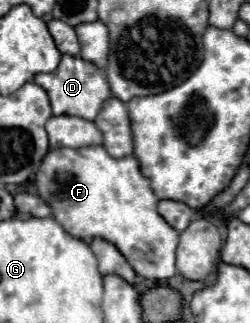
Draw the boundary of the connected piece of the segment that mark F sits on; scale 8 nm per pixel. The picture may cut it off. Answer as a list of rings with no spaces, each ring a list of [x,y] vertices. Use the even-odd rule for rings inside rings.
[[[102,145],[50,149],[36,171],[36,187],[70,235],[108,239],[144,279],[164,281],[176,273],[178,233],[158,215],[158,199],[134,155],[114,159]]]

